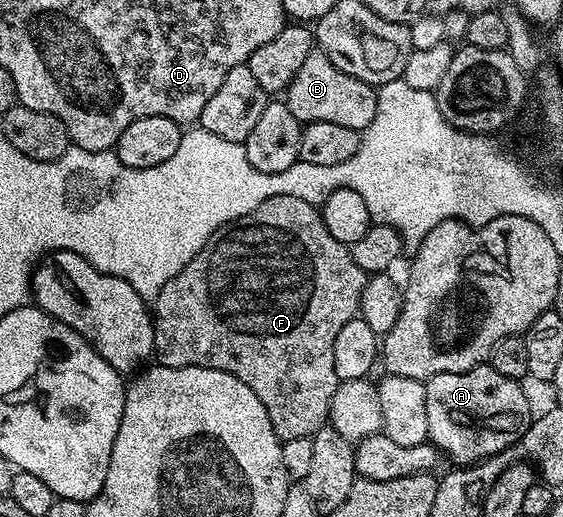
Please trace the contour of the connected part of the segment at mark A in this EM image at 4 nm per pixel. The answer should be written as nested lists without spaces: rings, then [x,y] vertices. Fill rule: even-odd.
[[[488,366],[459,374],[435,374],[424,381],[429,440],[457,466],[468,466],[499,454],[520,438],[531,423],[529,400],[522,385]]]

